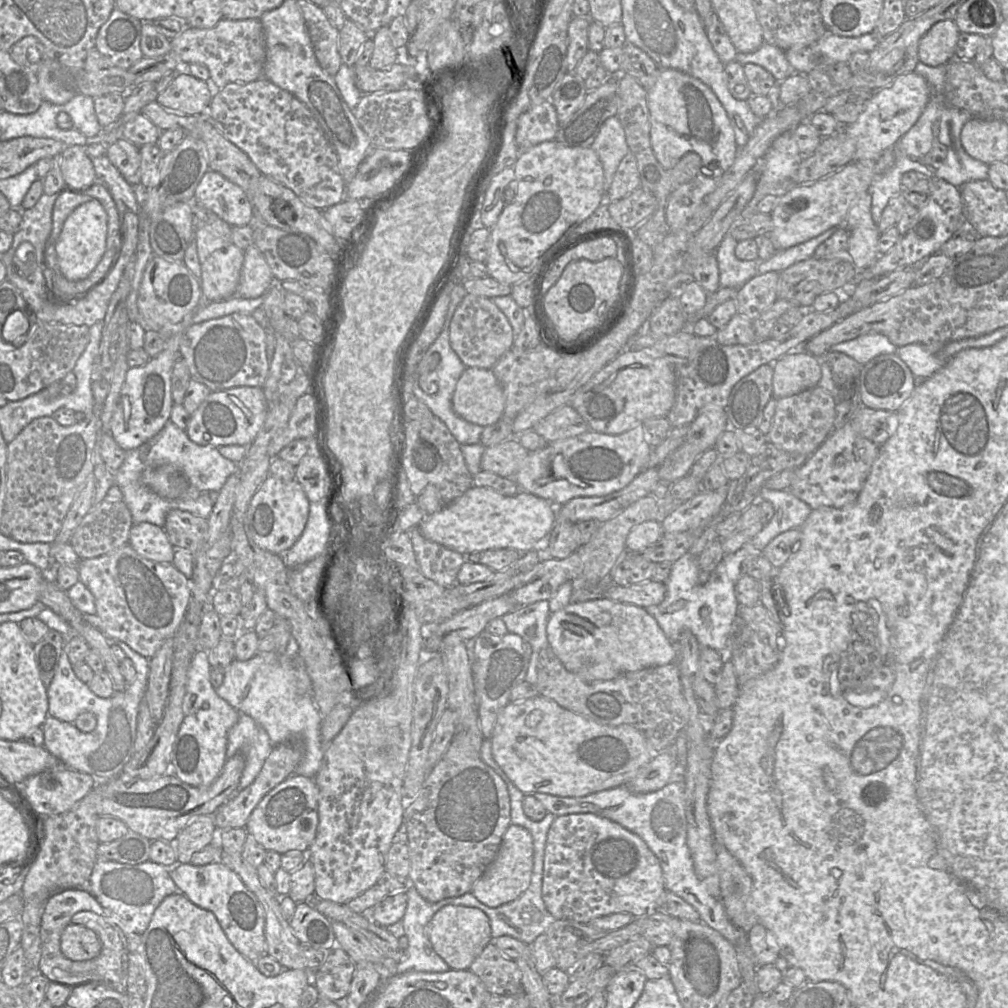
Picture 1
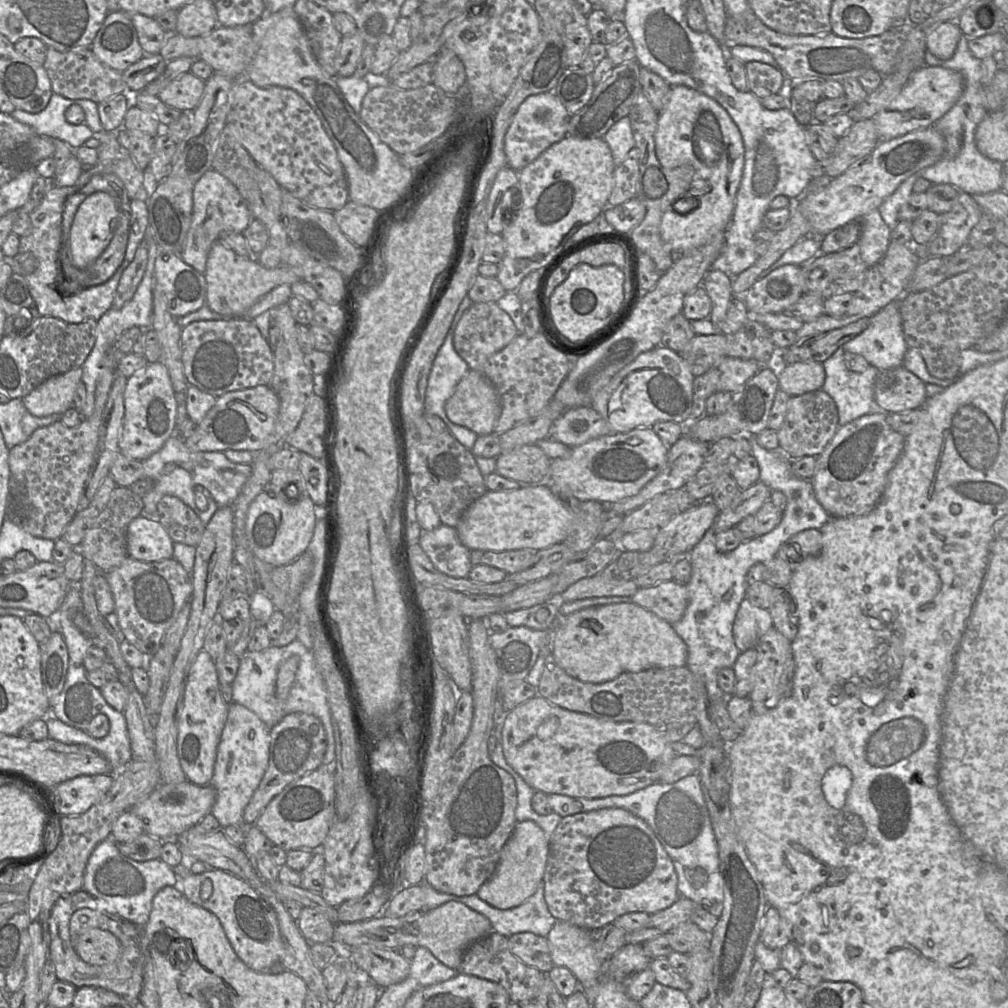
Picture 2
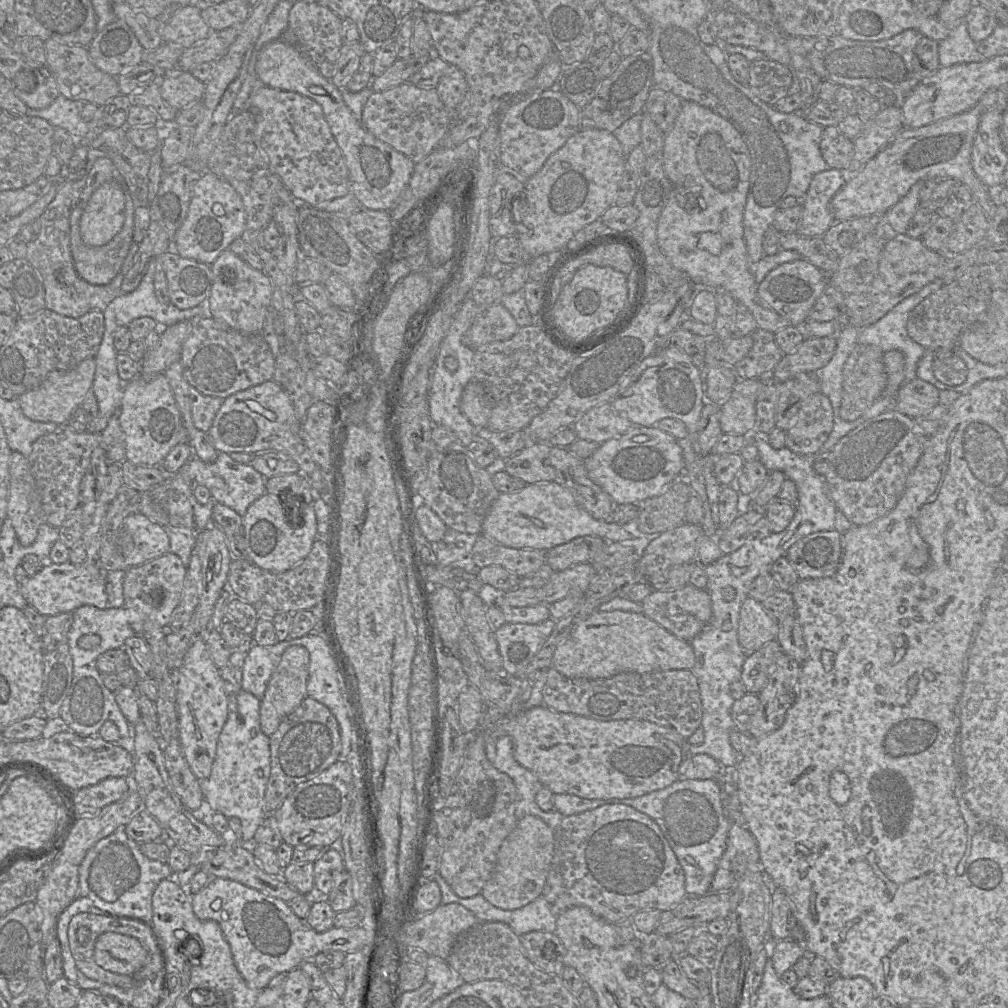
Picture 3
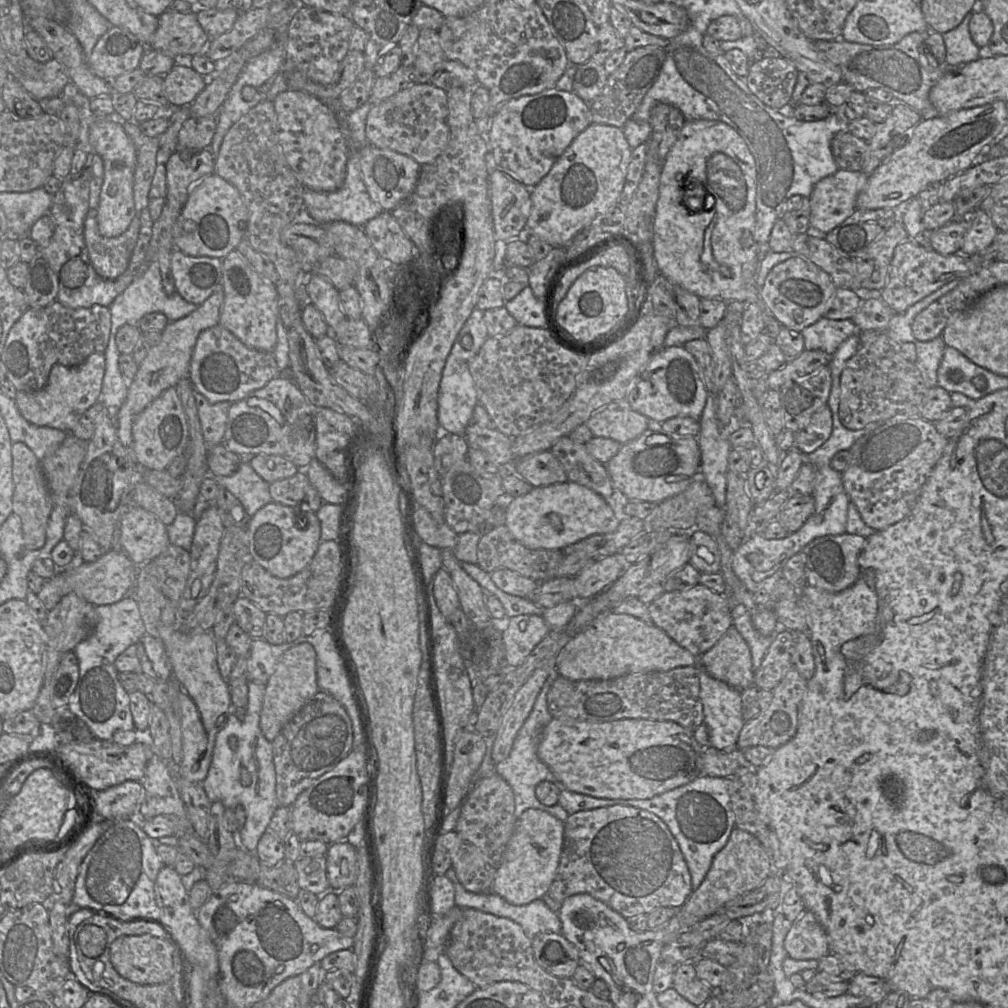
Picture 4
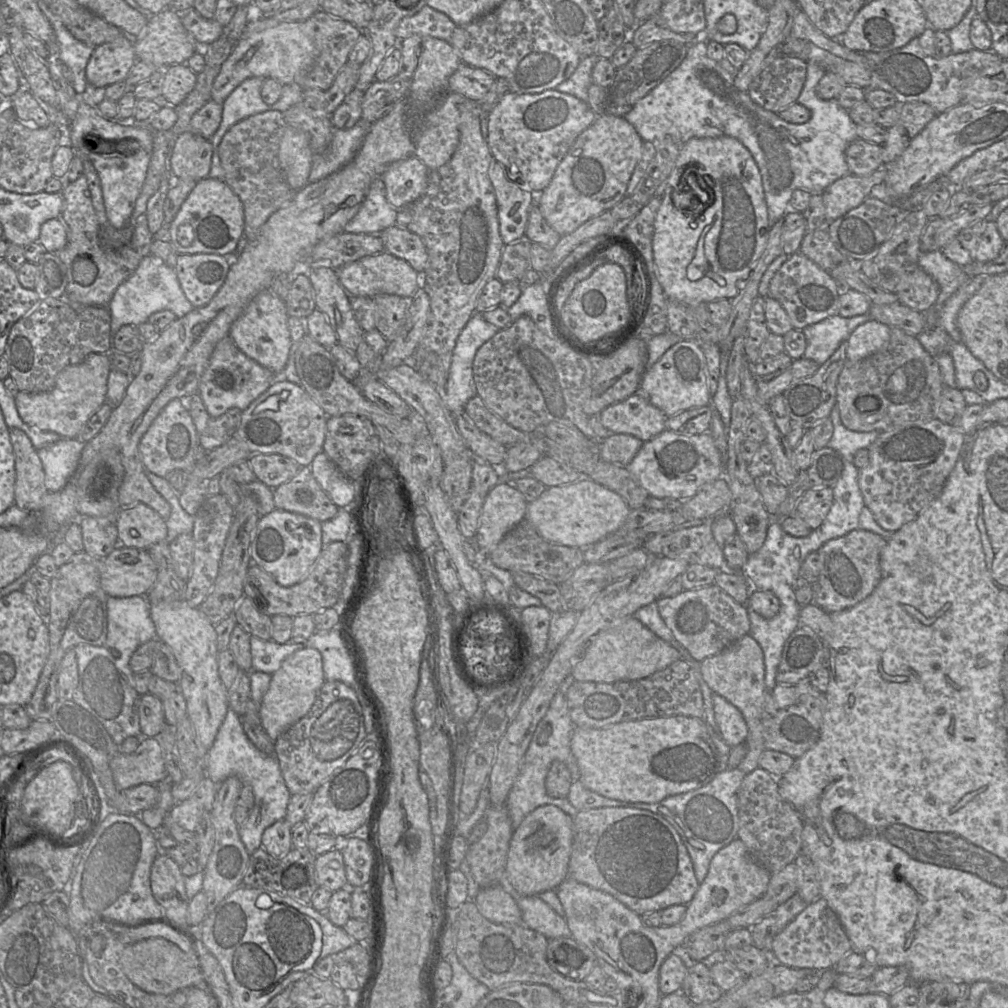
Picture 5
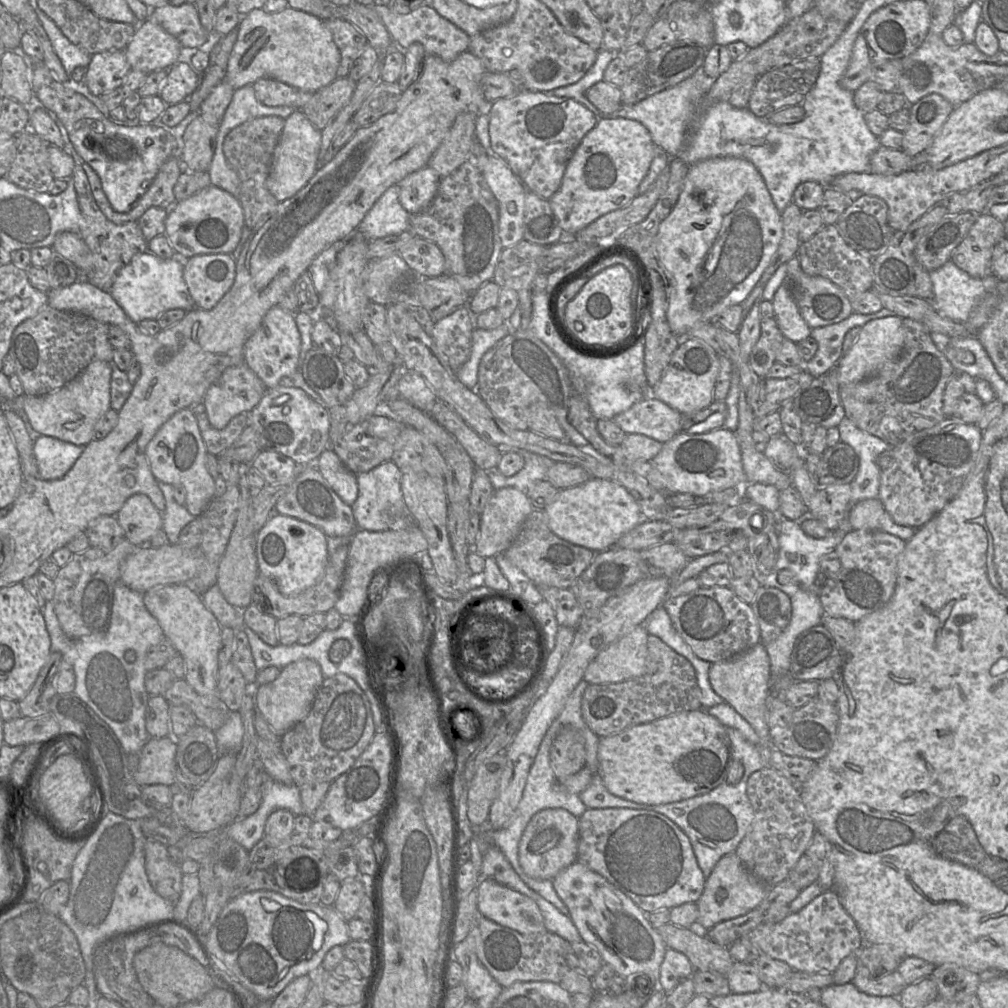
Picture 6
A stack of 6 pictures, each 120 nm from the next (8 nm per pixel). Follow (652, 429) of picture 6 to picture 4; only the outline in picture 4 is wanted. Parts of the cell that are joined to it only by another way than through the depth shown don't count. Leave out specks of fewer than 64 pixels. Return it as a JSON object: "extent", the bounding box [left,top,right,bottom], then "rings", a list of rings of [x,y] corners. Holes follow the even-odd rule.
{"extent":[585,399,649,445],"rings":[[[623,399],[596,411],[585,424],[593,437],[612,439],[623,445],[648,430],[649,423],[647,417],[633,410],[628,401]]]}

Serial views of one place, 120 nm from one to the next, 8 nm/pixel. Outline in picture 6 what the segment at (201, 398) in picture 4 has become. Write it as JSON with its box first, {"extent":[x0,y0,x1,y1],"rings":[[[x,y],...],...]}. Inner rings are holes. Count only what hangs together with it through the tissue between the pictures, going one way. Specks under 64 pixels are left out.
{"extent":[191,401,249,455],"rings":[[[203,401],[193,405],[191,409],[198,421],[207,451],[213,455],[219,455],[230,447],[249,424],[249,413],[240,413],[233,417],[225,428],[219,430],[210,424]]]}

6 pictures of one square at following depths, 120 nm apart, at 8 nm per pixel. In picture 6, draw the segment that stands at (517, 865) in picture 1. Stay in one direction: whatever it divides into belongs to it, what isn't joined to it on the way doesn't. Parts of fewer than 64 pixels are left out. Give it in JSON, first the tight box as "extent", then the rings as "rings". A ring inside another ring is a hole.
{"extent":[518,808,578,879],"rings":[[[546,808],[528,822],[518,845],[518,858],[523,871],[535,879],[553,878],[578,856],[578,818],[563,808]]]}

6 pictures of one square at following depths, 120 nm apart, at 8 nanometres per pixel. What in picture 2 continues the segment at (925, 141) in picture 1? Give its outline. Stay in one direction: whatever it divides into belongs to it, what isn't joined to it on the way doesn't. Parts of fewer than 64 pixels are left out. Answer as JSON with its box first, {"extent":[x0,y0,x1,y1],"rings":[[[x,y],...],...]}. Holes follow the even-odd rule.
{"extent":[878,34,1005,230],"rings":[[[962,34],[954,55],[942,60],[931,54],[928,50],[924,57],[926,66],[939,66],[960,72],[964,77],[964,90],[955,105],[944,114],[933,126],[945,138],[946,151],[941,160],[932,166],[919,170],[905,179],[899,187],[887,197],[878,210],[886,225],[893,230],[899,223],[898,212],[913,193],[913,185],[918,178],[925,178],[932,184],[950,184],[959,191],[969,195],[986,194],[1002,189],[1005,164],[991,160],[981,154],[975,141],[977,126],[989,113],[987,110],[987,97],[982,84],[981,60],[974,57],[968,47],[968,38]]]}

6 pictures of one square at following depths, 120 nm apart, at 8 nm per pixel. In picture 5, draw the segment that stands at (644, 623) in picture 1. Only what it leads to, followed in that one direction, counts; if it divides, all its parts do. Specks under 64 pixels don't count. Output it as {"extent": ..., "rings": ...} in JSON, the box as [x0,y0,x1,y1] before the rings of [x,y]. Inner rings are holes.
{"extent":[571,616,680,683],"rings":[[[631,616],[596,634],[575,663],[571,675],[579,682],[614,683],[639,680],[665,669],[680,658],[677,649]]]}

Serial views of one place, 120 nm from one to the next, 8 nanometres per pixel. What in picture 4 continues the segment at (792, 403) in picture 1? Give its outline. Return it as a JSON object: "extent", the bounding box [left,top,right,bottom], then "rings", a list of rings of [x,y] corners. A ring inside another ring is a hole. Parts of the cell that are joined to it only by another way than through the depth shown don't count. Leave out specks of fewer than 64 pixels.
{"extent":[794,405,832,454],"rings":[[[828,405],[814,413],[808,425],[794,433],[794,448],[809,454],[820,448],[832,433],[832,412]]]}

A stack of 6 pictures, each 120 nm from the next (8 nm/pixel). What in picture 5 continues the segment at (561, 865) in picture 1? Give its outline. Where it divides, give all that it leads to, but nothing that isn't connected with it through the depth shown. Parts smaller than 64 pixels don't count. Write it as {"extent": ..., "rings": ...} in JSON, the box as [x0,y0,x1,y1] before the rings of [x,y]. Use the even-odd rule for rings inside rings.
{"extent":[568,807,699,916],"rings":[[[602,807],[578,811],[573,817],[573,843],[568,878],[606,892],[639,916],[672,905],[687,905],[699,882],[686,846],[674,826],[660,814],[631,807]]]}

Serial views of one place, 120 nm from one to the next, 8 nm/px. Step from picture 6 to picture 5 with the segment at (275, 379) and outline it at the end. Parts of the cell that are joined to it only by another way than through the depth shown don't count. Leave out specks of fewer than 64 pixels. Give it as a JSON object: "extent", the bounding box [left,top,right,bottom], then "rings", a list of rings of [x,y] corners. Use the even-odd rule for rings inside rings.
{"extent":[229,289,291,374],"rings":[[[270,289],[259,292],[230,327],[229,336],[236,346],[274,374],[282,372],[291,348],[287,308],[284,301]]]}

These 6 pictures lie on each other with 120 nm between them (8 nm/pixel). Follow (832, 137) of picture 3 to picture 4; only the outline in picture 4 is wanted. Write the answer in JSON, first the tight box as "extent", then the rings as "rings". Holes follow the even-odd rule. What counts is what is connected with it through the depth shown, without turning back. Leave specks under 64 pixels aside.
{"extent":[830,131,868,171],"rings":[[[849,131],[837,133],[830,143],[833,158],[839,169],[860,171],[868,149],[868,142]]]}

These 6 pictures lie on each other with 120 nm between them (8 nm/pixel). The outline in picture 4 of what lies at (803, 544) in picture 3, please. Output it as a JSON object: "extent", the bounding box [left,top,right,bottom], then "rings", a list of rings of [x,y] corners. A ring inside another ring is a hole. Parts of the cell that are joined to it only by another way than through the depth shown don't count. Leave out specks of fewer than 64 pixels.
{"extent":[801,533,866,593],"rings":[[[844,533],[815,538],[801,552],[806,555],[807,584],[818,589],[838,593],[851,587],[860,576],[859,556],[866,544],[860,535]]]}

